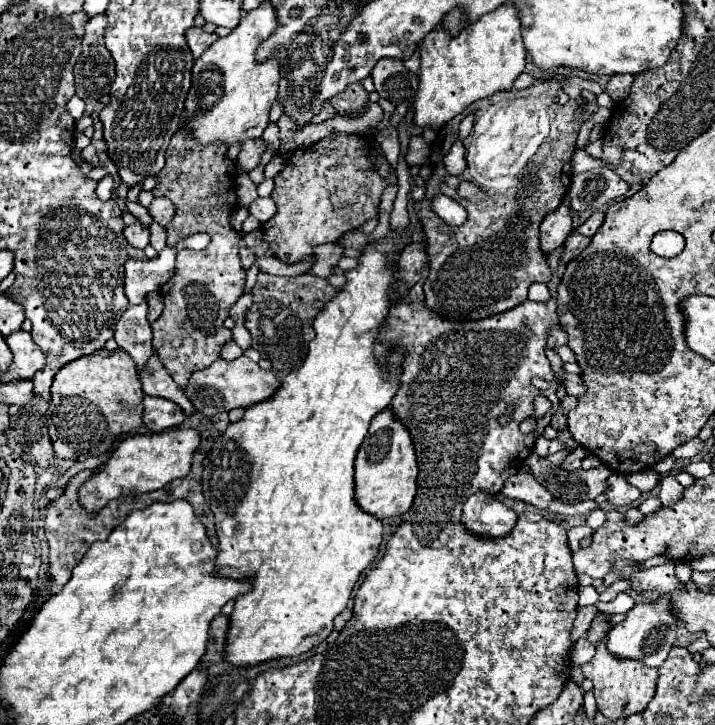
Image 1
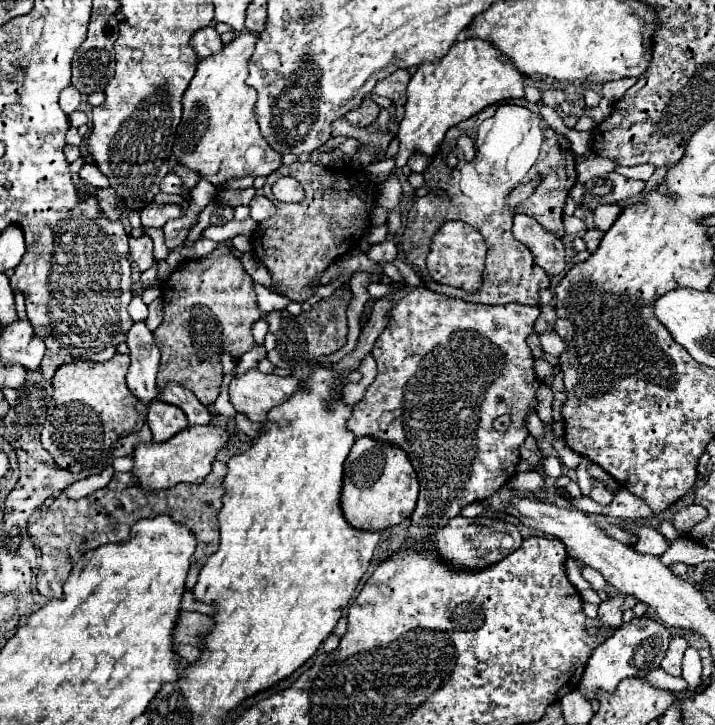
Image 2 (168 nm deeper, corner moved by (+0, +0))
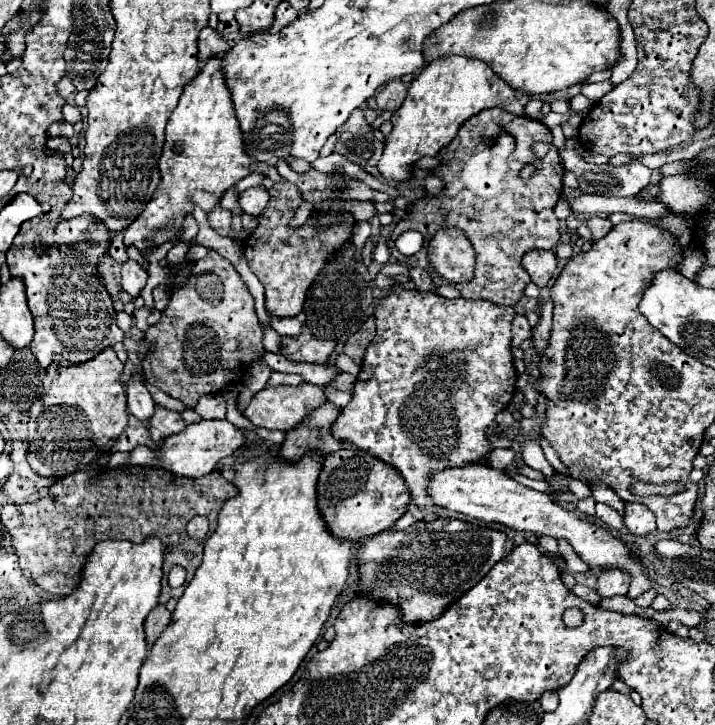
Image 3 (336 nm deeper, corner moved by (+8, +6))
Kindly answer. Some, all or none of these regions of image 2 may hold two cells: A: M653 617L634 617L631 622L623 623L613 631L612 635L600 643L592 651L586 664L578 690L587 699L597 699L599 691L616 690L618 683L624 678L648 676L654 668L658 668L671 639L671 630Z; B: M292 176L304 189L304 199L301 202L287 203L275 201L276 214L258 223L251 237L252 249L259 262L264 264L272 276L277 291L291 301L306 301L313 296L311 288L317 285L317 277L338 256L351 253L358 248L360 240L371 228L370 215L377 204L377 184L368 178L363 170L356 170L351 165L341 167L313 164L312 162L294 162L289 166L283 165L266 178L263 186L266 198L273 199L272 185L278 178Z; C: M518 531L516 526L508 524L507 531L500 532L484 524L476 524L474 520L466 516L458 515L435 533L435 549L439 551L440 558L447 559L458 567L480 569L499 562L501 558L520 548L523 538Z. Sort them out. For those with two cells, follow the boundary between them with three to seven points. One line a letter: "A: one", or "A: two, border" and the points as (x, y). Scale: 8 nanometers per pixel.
A: one
B: one
C: one

